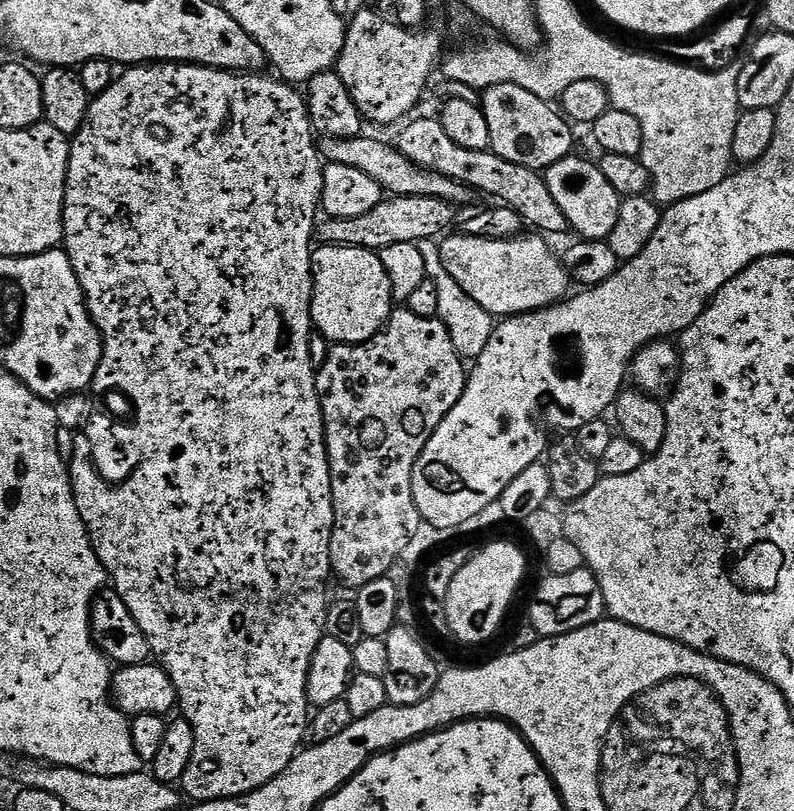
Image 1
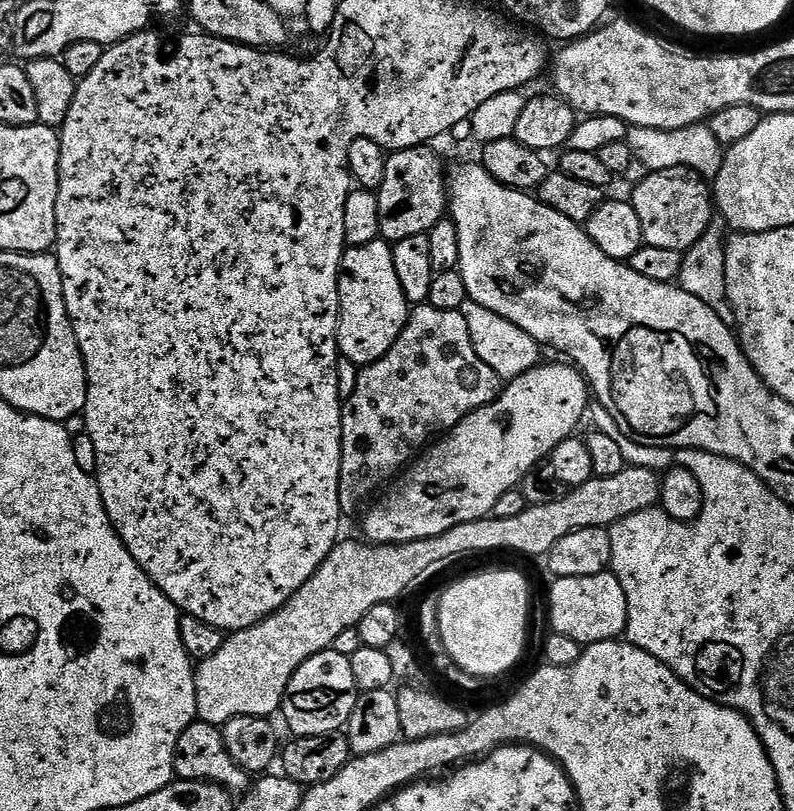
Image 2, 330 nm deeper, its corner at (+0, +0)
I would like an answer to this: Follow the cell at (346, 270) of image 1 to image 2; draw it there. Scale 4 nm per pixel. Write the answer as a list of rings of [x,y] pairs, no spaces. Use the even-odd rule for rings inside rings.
[[[379,238],[366,245],[349,247],[340,263],[340,315],[336,343],[341,357],[355,366],[381,360],[392,349],[408,322],[410,305],[395,274],[393,245]]]

